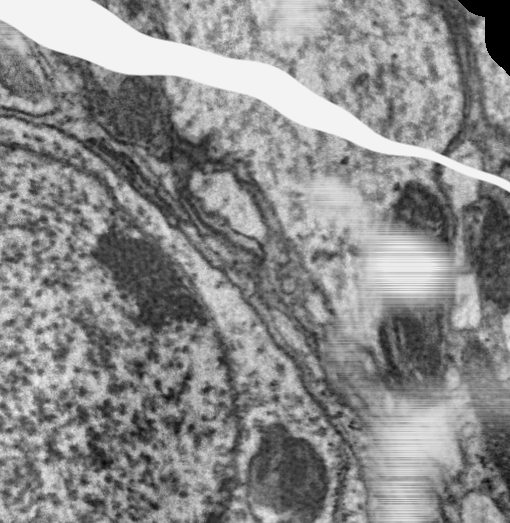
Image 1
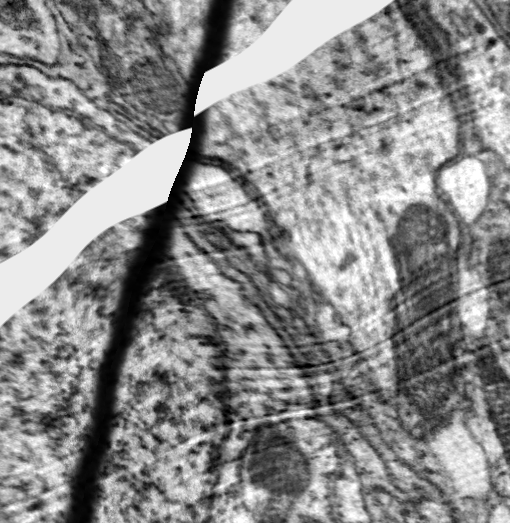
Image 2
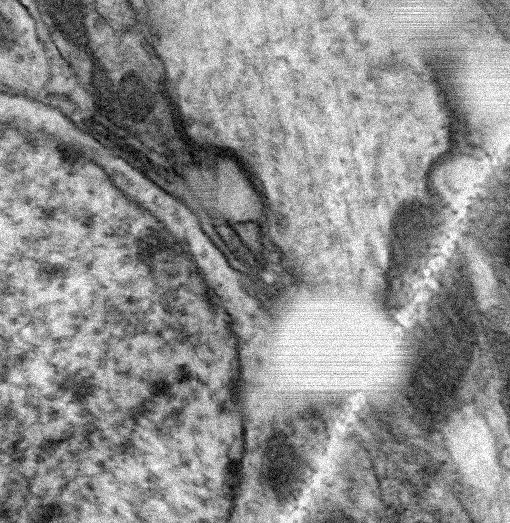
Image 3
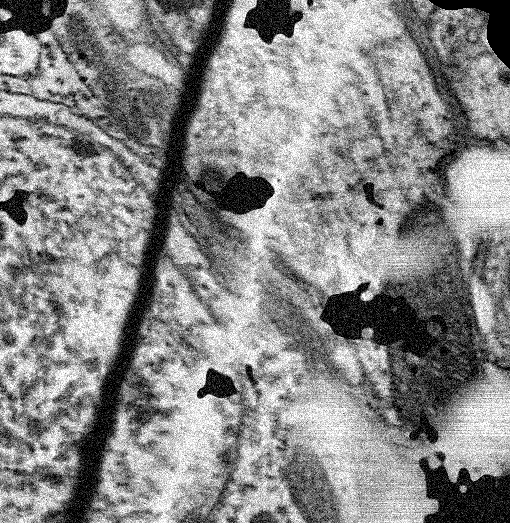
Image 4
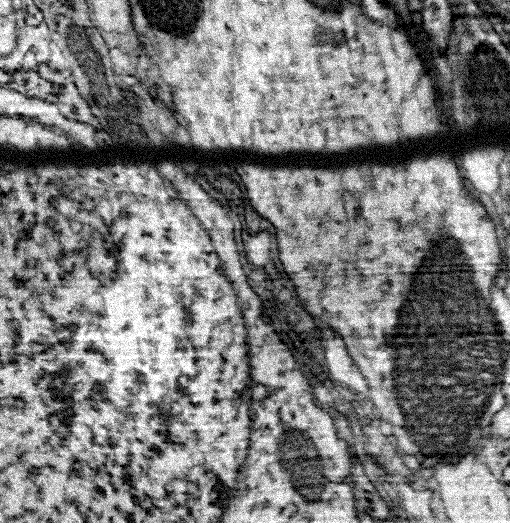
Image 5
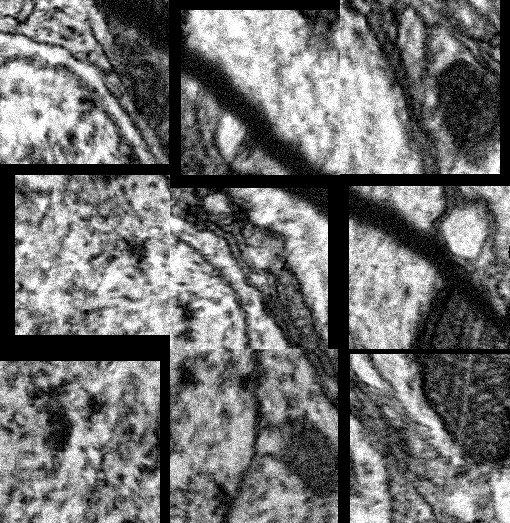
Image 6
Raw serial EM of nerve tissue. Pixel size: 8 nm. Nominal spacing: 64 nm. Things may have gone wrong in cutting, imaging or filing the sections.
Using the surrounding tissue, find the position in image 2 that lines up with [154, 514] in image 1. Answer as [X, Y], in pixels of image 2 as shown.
[150, 499]

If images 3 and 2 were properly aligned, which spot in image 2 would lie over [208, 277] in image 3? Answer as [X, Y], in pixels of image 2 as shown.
[189, 281]

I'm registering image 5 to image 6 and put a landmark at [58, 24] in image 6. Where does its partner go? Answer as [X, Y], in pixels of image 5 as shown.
[46, 80]

